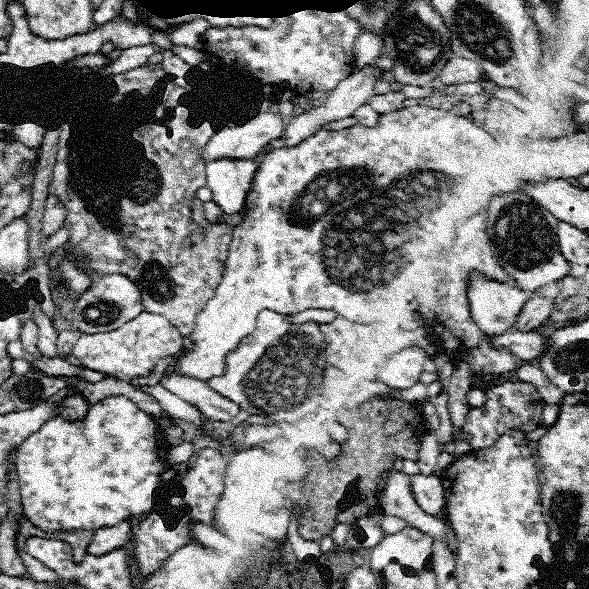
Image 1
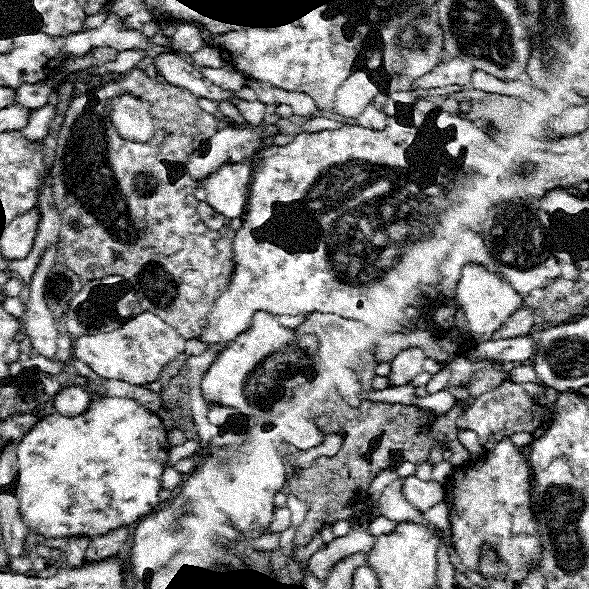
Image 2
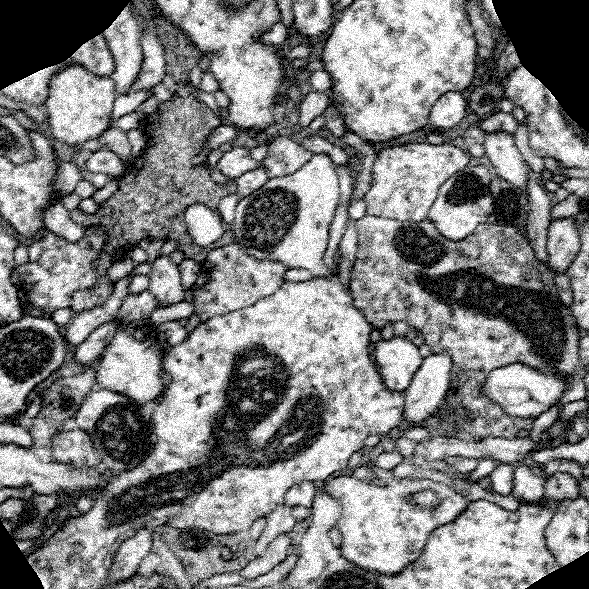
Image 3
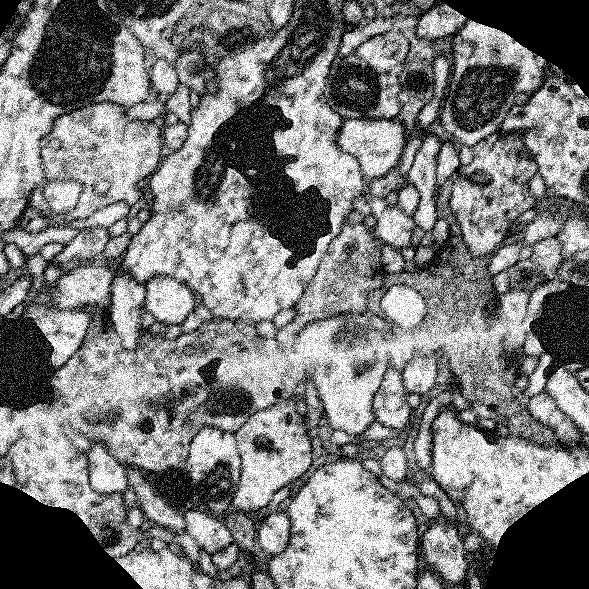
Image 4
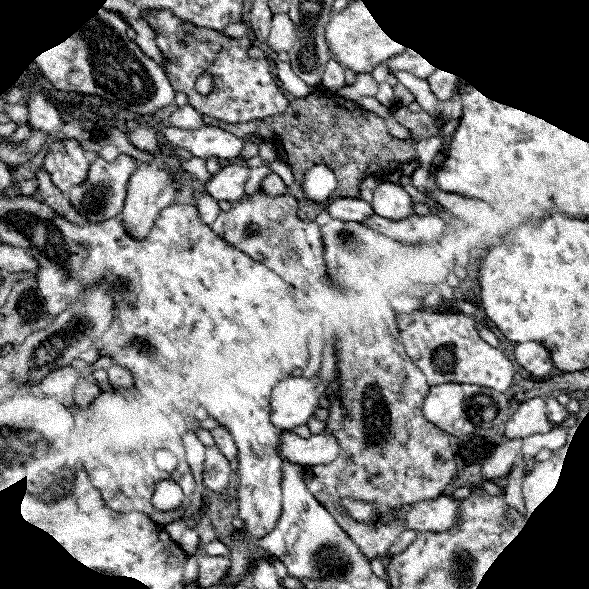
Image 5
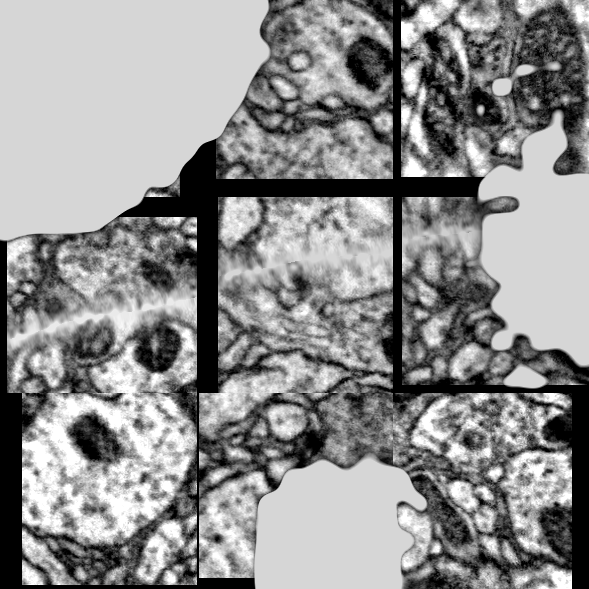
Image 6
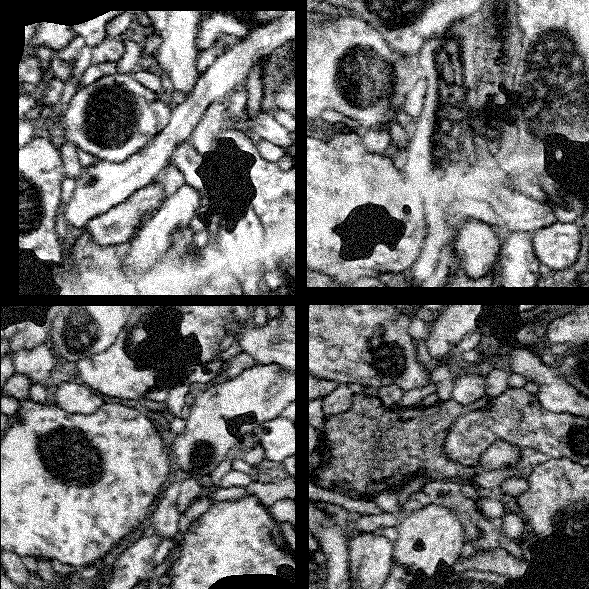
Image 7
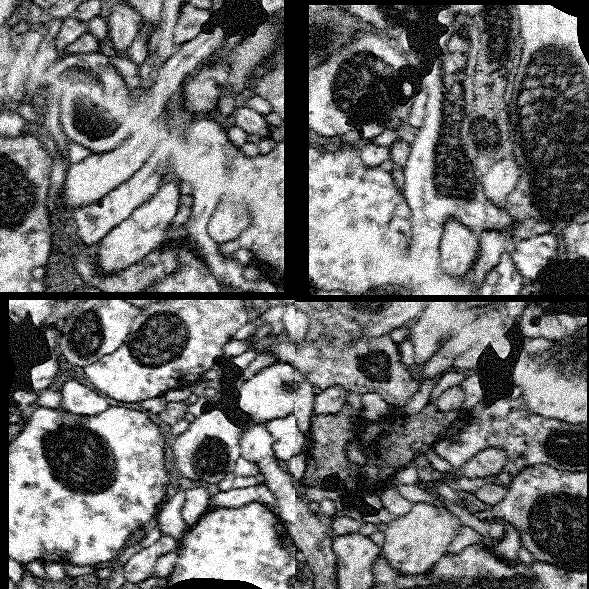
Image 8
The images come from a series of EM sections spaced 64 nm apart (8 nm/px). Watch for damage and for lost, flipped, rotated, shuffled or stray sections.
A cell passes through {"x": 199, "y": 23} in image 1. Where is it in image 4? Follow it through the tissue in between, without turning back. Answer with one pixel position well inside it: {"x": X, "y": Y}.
{"x": 17, "y": 257}

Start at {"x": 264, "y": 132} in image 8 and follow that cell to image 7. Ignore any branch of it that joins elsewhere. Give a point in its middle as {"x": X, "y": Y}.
{"x": 270, "y": 131}

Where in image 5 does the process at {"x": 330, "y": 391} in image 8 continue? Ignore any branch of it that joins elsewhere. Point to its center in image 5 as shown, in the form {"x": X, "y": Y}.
{"x": 345, "y": 208}

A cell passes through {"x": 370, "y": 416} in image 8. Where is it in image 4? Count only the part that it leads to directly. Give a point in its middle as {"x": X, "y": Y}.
{"x": 393, "y": 261}

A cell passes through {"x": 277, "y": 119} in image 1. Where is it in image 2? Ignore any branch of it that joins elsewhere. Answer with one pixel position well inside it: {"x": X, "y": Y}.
{"x": 231, "y": 145}

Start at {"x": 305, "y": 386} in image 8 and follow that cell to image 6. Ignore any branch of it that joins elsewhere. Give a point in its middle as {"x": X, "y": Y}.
{"x": 296, "y": 394}

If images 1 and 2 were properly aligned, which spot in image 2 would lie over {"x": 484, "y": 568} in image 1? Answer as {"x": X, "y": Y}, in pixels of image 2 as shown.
{"x": 483, "y": 569}

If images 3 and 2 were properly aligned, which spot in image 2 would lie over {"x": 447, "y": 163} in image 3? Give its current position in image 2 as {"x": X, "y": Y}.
{"x": 93, "y": 352}

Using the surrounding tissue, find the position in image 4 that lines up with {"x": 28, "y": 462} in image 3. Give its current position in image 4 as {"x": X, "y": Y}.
{"x": 418, "y": 10}

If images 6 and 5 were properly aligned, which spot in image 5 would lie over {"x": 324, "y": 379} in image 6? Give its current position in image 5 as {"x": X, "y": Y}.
{"x": 345, "y": 233}

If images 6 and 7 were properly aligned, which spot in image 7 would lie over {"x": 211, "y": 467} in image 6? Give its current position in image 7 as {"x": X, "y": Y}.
{"x": 207, "y": 489}

